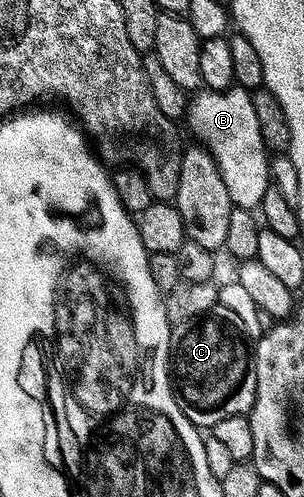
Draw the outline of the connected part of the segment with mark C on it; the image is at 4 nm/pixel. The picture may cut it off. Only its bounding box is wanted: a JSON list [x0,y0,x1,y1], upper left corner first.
[171,307,257,431]

